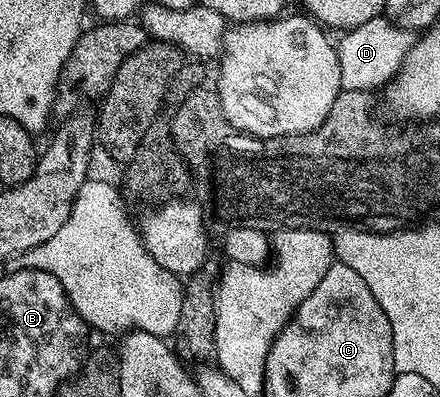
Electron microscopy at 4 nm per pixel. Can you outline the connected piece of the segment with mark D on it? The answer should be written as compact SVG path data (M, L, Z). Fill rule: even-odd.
M384 16L347 29L341 36L343 37L337 41L336 50L342 89L362 92L370 92L376 86L380 88L389 83L397 75L403 58L416 39L409 29L399 27Z

